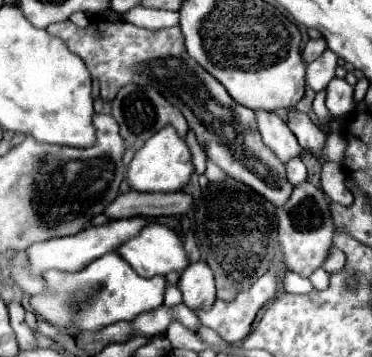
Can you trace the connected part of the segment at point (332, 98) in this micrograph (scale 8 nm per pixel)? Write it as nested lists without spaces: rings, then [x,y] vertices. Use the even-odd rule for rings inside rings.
[[[333,78],[327,86],[327,108],[333,118],[341,118],[353,112],[353,86],[341,78]]]

